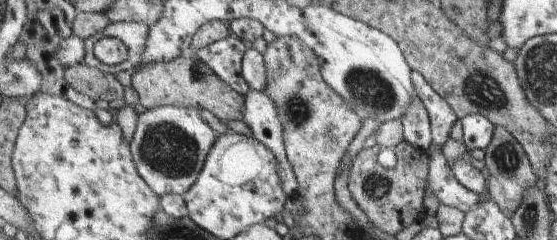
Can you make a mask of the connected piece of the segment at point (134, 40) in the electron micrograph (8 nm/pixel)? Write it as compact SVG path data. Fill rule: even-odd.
M111 22L105 30L97 32L95 36L86 39L86 60L85 62L97 68L106 75L115 75L119 72L134 72L141 66L144 59L145 47L147 44L150 26L141 22ZM103 37L119 38L125 42L129 58L120 65L106 65L101 62L96 54L93 54L93 46Z

